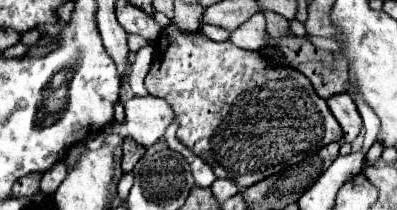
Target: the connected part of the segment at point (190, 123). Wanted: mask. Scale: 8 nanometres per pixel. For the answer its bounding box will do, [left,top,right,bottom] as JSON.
[144,26,342,188]

